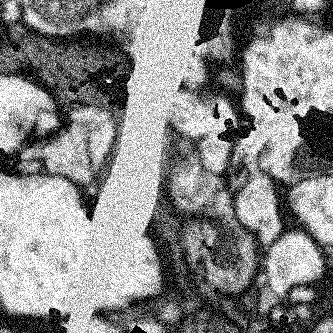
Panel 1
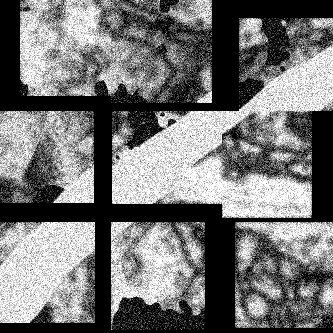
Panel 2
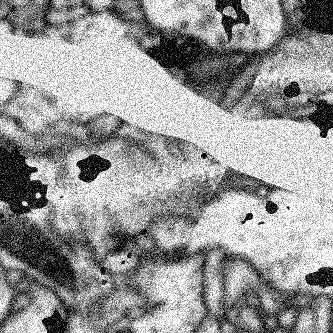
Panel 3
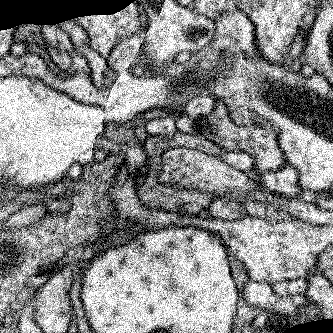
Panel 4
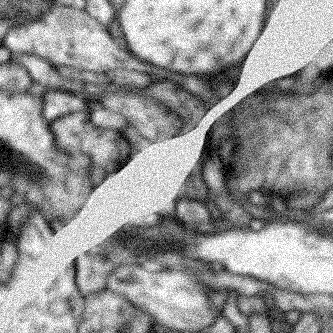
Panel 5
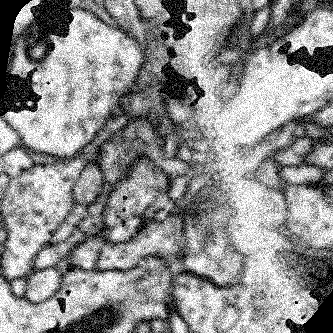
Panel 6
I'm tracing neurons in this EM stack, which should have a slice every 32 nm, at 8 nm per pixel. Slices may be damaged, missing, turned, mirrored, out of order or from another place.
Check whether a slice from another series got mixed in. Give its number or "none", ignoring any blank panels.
1

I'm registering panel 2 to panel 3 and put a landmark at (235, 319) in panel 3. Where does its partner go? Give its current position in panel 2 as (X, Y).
(255, 280)

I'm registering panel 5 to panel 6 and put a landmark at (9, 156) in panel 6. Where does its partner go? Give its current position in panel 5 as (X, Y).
(102, 1)

